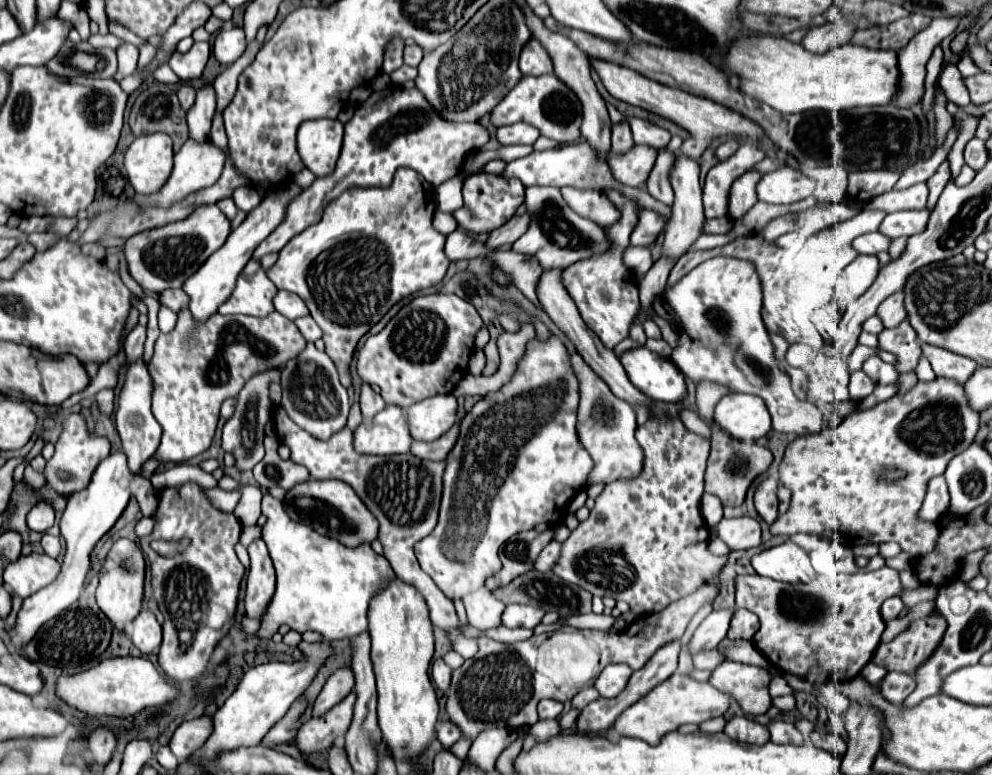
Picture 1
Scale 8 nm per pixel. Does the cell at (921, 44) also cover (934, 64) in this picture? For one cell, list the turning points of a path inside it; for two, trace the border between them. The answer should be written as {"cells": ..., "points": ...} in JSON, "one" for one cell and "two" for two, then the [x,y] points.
{"cells":"two","points":[[922,99],[923,94],[925,93],[925,77],[927,73],[926,65],[933,53],[933,50],[937,45],[939,45]]}

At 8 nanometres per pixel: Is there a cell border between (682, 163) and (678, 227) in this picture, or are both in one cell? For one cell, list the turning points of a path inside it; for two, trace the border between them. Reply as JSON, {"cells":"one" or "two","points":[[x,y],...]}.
{"cells":"one","points":[[687,226]]}

